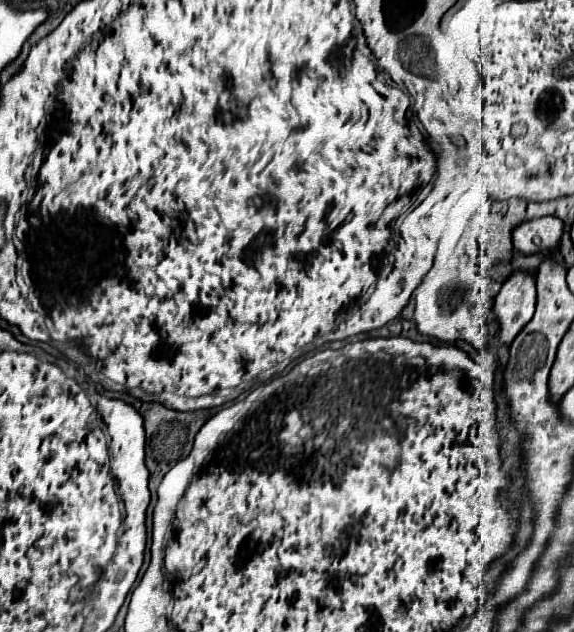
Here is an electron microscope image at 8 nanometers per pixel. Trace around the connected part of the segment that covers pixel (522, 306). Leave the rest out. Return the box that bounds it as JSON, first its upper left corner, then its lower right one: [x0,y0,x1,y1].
[493,272,535,344]

